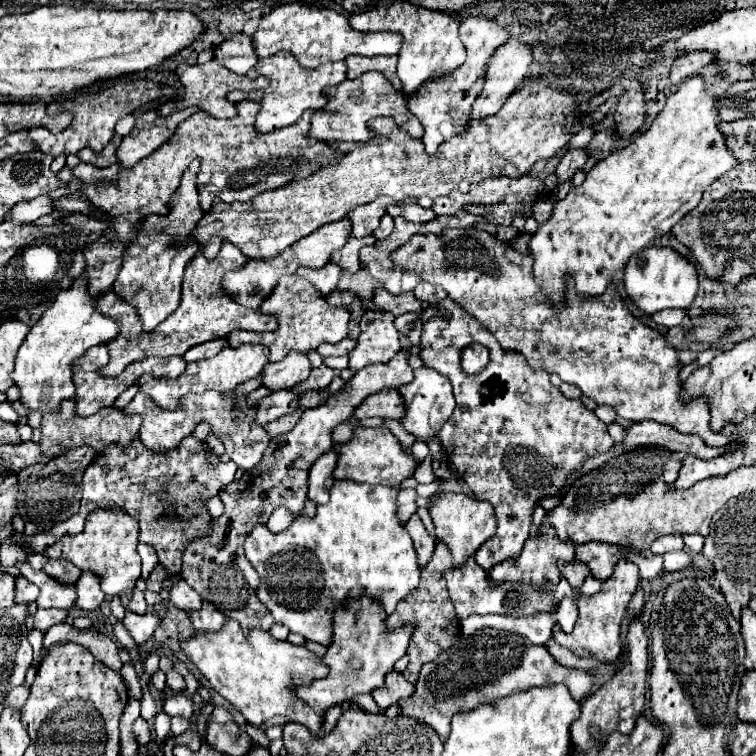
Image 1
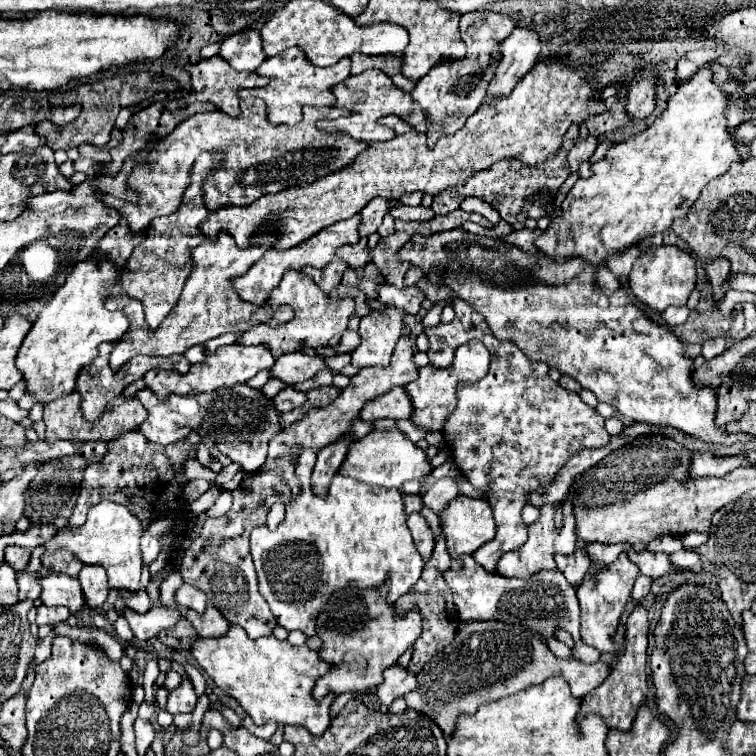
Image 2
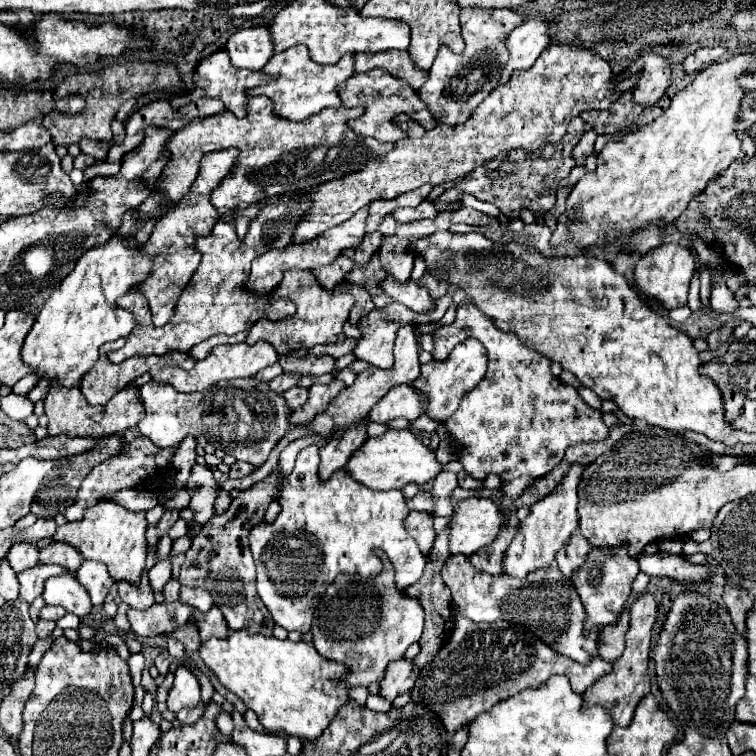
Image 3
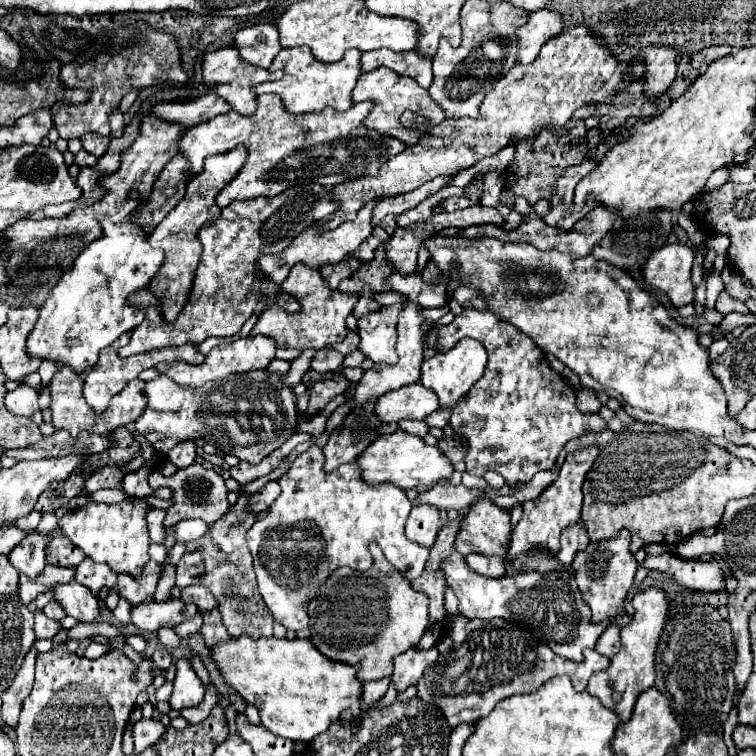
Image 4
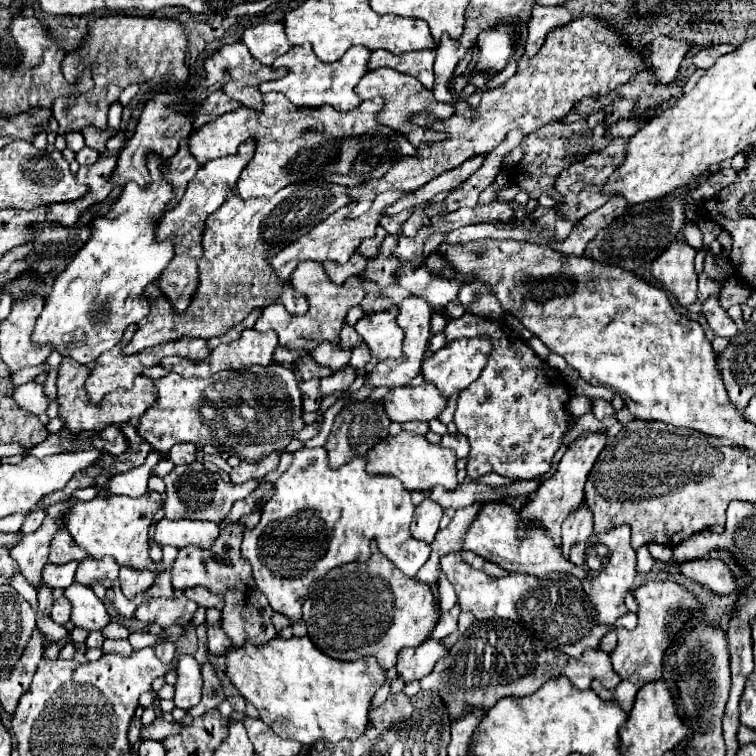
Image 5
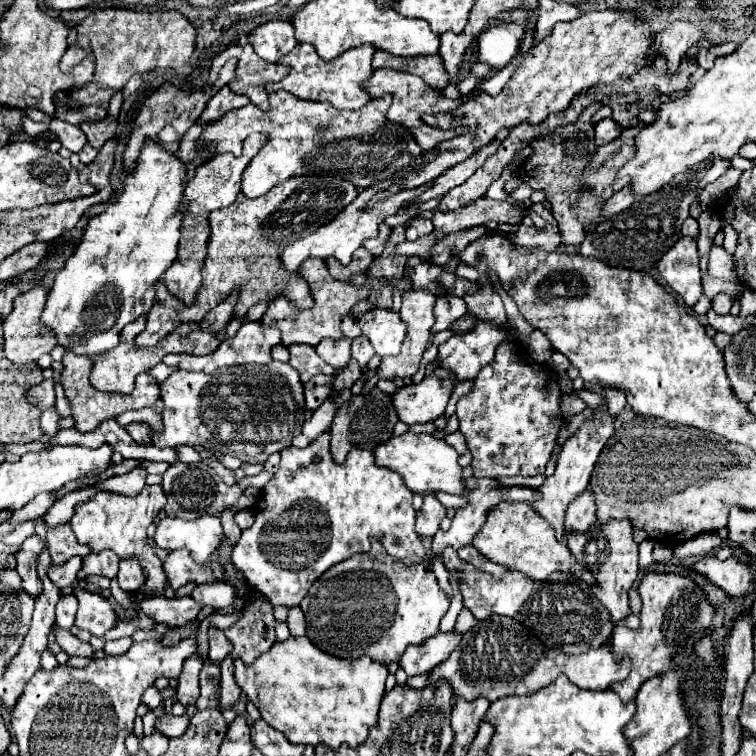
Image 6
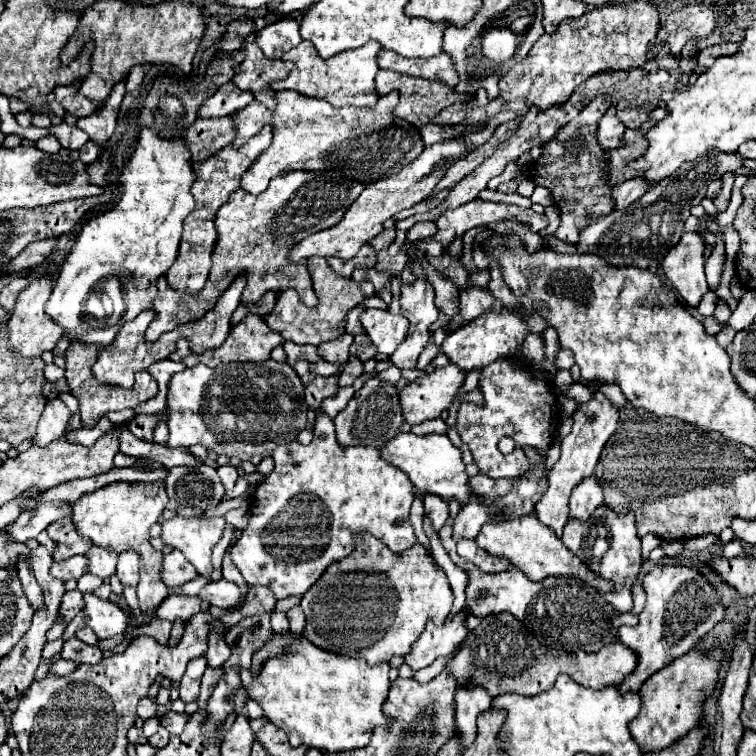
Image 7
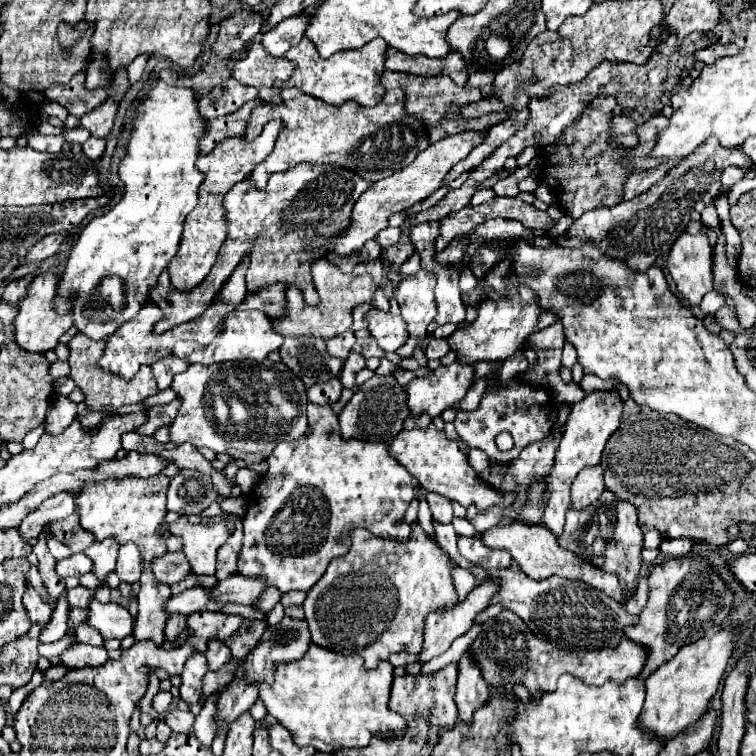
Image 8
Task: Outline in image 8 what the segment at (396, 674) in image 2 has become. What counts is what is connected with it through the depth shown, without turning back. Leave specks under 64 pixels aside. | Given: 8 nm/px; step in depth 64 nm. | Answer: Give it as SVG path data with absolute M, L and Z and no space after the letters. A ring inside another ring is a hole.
M484 580L462 602L456 602L452 608L428 614L424 630L424 648L418 654L418 660L428 662L430 658L446 652L458 636L464 636L472 628L476 616L490 606L490 600L496 592L498 582Z

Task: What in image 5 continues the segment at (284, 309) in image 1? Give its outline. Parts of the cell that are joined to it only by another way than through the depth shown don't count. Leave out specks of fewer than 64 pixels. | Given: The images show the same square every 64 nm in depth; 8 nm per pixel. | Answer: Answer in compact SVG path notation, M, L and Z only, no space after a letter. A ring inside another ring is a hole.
M304 260L298 264L298 268L294 270L292 278L290 278L290 284L296 292L304 294L310 302L310 310L302 316L296 316L296 314L288 314L284 312L284 306L282 304L270 304L262 310L262 316L258 318L256 322L256 330L260 332L266 332L266 330L276 330L278 332L278 338L280 338L280 346L284 348L290 348L290 350L314 350L322 340L330 340L330 342L340 342L340 328L344 324L344 318L348 314L348 310L354 306L354 304L360 304L360 298L356 296L338 296L338 294L332 294L334 290L334 284L328 280L324 268L320 262L314 262L314 260Z

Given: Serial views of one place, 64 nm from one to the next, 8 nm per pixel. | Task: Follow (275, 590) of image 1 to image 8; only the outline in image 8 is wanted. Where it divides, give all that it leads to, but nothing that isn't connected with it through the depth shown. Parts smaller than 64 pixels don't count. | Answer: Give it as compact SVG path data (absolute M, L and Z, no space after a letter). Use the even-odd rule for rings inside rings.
M312 402L308 404L308 426L312 428L310 434L304 434L298 440L288 442L288 444L280 442L274 448L274 452L266 458L268 472L262 476L260 484L256 486L254 496L250 500L250 506L246 508L246 514L244 514L244 550L246 550L246 556L240 556L238 572L246 574L246 576L262 576L262 578L268 580L270 586L276 586L282 592L288 592L288 590L310 590L316 584L316 580L320 580L320 576L324 574L324 568L330 564L330 560L336 558L336 556L342 556L348 550L346 540L348 540L350 530L354 530L354 528L366 528L366 530L370 530L376 536L392 536L392 540L408 540L408 536L410 536L410 524L404 520L404 514L406 514L408 504L414 498L412 474L408 474L408 470L398 460L394 460L390 456L388 446L384 446L382 442L366 442L366 440L358 440L358 438L344 440L342 434L340 434L338 414L328 404L324 404L324 406L312 404Z

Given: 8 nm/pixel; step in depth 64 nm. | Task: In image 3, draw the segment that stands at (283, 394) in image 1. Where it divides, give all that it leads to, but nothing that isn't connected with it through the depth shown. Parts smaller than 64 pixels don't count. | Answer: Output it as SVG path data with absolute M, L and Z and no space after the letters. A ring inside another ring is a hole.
M292 386L290 390L286 390L284 392L284 398L288 400L288 406L292 408L292 410L296 410L296 408L302 408L304 404L306 404L306 400L308 400L308 388L302 388L302 386Z

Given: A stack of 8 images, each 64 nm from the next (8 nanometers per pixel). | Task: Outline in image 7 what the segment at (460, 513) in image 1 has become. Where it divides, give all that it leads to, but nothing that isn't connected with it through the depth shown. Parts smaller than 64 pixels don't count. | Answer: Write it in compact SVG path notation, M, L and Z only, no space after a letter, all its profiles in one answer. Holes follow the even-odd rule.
M532 514L516 516L516 518L504 520L504 522L486 524L484 530L476 536L476 544L480 548L484 548L488 554L508 558L530 580L544 580L546 576L582 576L582 580L586 584L590 584L592 588L596 588L600 592L614 590L612 580L604 580L596 572L588 570L584 566L584 562L580 562L568 548L564 548L560 538L548 526L540 524L540 520L536 520L536 516L532 516Z

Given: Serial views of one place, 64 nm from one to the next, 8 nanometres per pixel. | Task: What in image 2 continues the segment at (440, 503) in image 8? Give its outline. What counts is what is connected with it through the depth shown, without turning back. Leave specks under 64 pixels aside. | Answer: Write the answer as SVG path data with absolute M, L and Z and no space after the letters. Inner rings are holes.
M420 512L410 514L408 516L408 528L412 532L412 538L416 542L416 548L418 548L420 556L424 560L428 560L430 554L432 554L432 548L434 548L434 534L432 534L426 518Z

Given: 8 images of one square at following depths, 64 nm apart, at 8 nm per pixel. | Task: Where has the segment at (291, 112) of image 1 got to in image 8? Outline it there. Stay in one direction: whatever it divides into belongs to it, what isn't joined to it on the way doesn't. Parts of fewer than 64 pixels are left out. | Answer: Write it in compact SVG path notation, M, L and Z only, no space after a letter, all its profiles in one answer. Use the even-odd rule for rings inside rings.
M304 36L300 44L292 46L284 54L288 60L296 62L296 70L284 86L294 86L328 104L342 104L346 100L356 100L362 106L376 106L384 98L384 86L380 84L380 76L386 70L386 50L388 44L376 38L366 46L362 46L360 50L344 50L332 54L330 58L320 58L316 44L312 44L312 40Z

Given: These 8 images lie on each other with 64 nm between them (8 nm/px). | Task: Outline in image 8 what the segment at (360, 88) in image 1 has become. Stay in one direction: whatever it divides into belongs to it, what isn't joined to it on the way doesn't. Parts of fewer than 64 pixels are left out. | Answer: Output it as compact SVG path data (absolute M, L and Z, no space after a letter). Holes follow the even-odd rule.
M384 70L382 84L386 90L396 88L396 76L402 76L398 84L406 90L408 96L408 114L422 118L432 130L448 112L448 102L454 98L454 84L446 76L418 76L406 72Z

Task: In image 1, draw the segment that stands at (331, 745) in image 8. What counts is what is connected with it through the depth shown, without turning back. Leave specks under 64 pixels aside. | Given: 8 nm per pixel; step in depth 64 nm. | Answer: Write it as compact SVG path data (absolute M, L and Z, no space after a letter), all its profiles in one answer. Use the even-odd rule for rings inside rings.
M228 620L220 632L196 632L192 638L182 642L182 650L208 678L212 688L228 698L250 724L262 726L264 720L284 716L290 722L304 724L310 732L322 730L324 716L308 708L308 704L296 694L300 686L310 686L314 678L328 674L328 666L306 646L280 642L272 634L260 630L252 630L250 636L244 636L240 624Z

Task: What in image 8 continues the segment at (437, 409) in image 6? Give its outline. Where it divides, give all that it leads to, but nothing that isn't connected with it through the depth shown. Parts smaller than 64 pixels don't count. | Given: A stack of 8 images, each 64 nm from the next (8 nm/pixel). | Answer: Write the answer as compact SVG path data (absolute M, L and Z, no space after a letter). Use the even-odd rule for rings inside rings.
M454 362L440 366L432 374L414 378L408 384L410 414L426 412L430 418L440 416L446 408L454 408L474 386L474 366Z

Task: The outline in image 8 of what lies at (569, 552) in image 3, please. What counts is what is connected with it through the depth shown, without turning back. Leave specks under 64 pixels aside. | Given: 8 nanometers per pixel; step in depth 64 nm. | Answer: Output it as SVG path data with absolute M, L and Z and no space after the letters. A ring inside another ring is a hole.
M600 464L586 466L572 484L572 506L582 508L592 504L604 490L604 474Z

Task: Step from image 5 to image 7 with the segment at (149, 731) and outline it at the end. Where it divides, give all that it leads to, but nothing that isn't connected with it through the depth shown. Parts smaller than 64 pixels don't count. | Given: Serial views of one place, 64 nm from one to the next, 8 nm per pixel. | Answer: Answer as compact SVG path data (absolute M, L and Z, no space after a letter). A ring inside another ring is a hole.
M168 710L168 712L160 718L160 724L162 724L172 736L178 736L178 734L184 730L184 726L188 724L188 720L190 720L190 714L186 714L186 712L178 714L178 712Z

